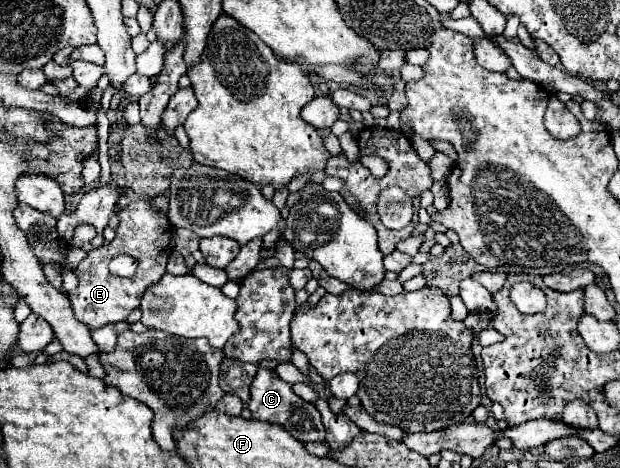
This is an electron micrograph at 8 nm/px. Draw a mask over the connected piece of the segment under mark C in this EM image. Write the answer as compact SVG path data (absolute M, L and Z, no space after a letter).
M259 367L257 375L255 375L253 383L251 383L251 399L249 399L247 407L249 407L251 415L253 415L253 419L267 421L267 423L273 423L273 425L285 425L283 429L287 429L301 443L323 441L325 439L325 427L321 423L321 415L319 415L317 407L313 403L305 403L301 397L297 397L293 393L291 385L285 383L283 379L279 379L275 375L275 371Z

